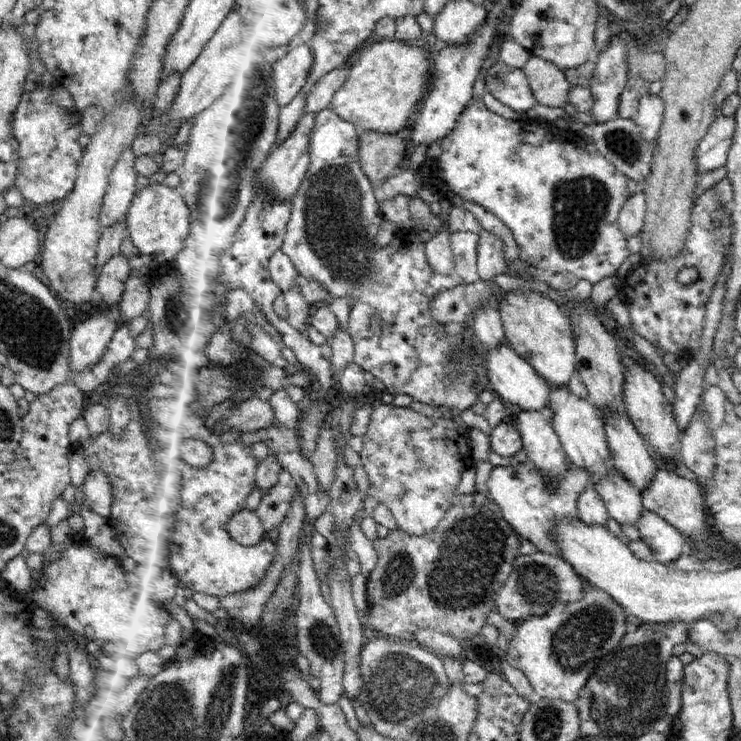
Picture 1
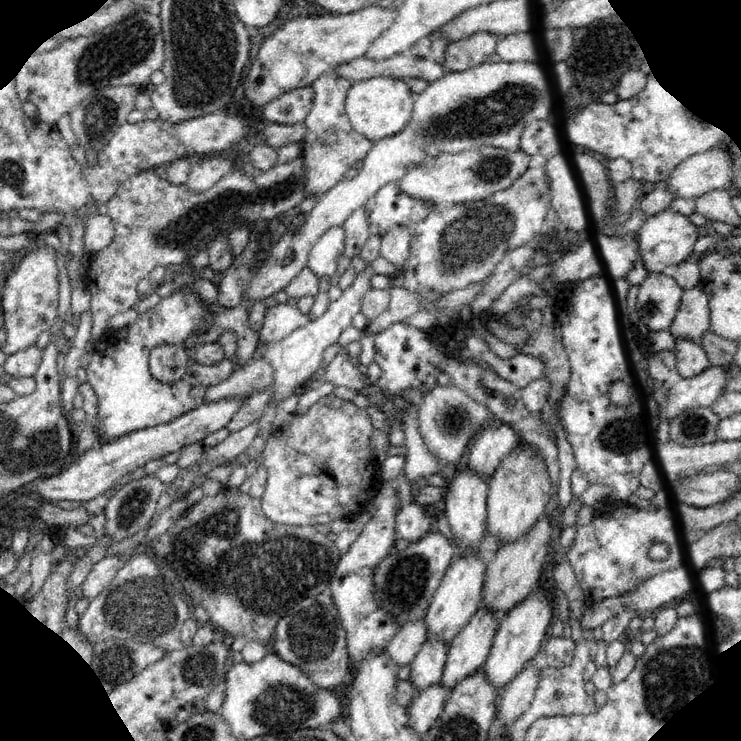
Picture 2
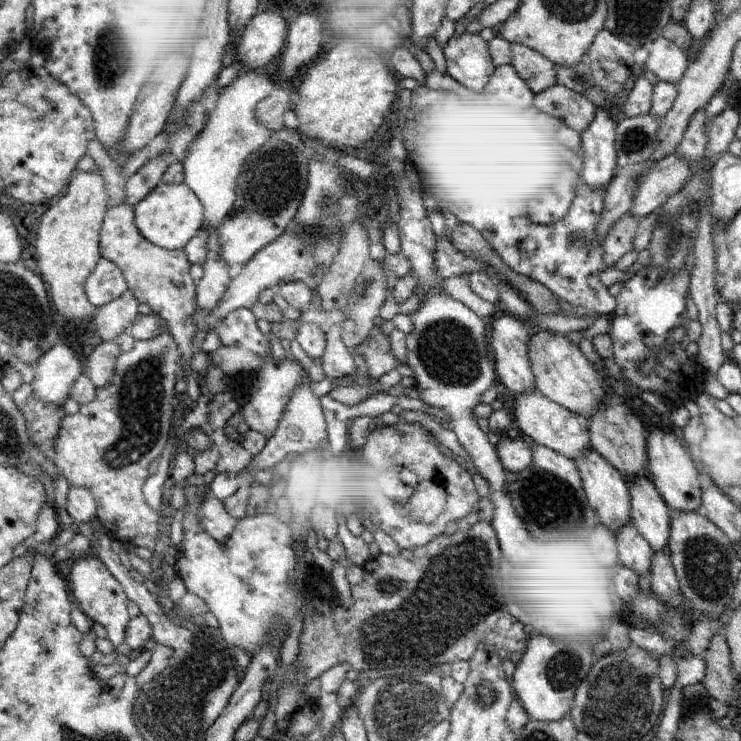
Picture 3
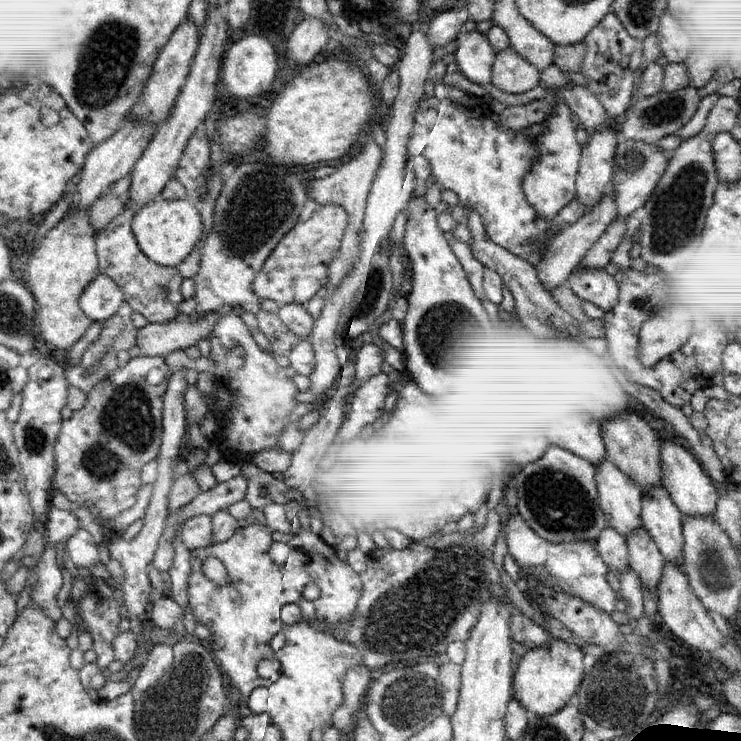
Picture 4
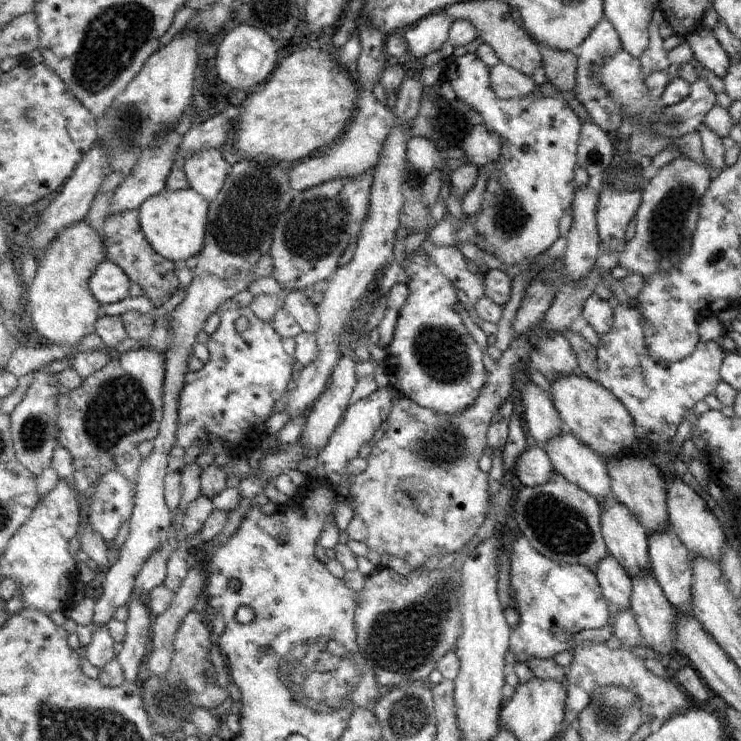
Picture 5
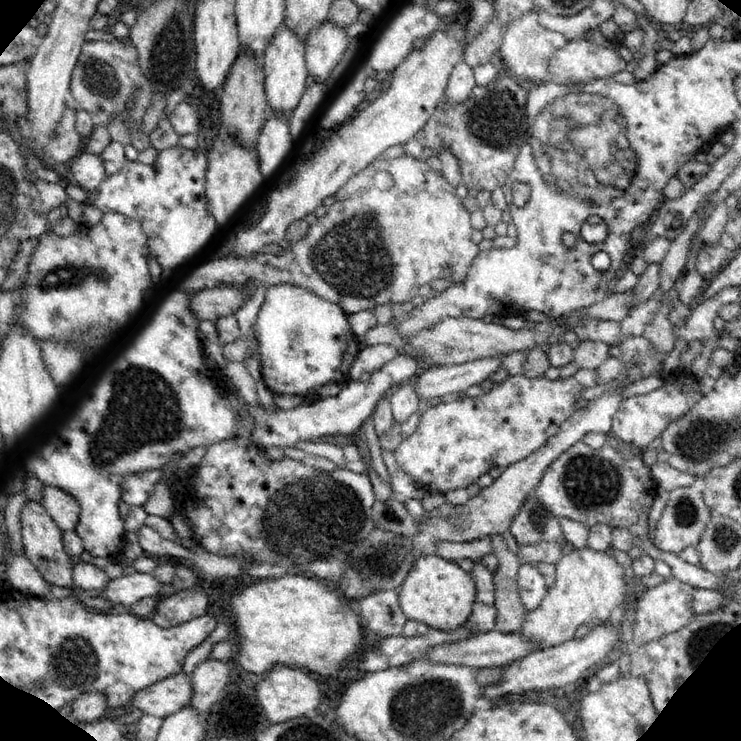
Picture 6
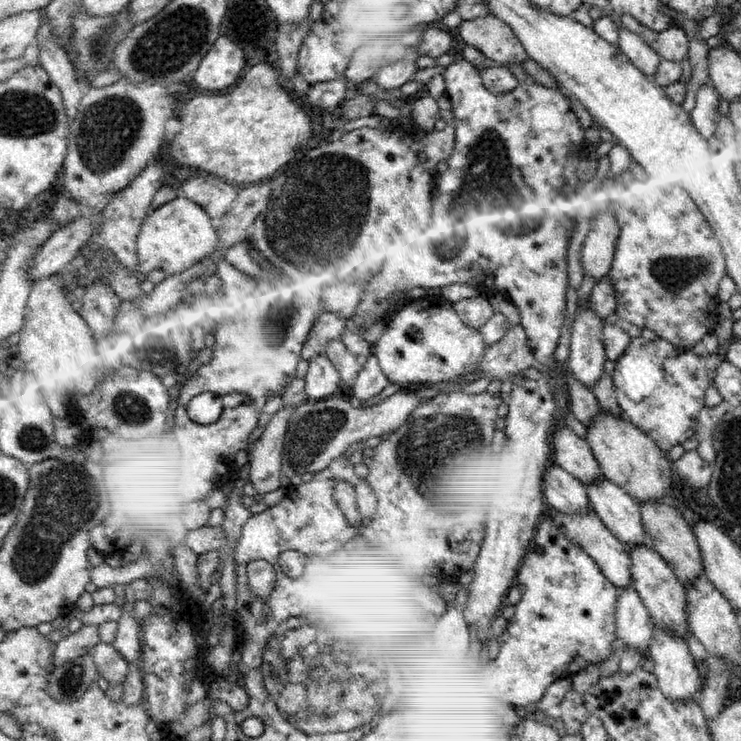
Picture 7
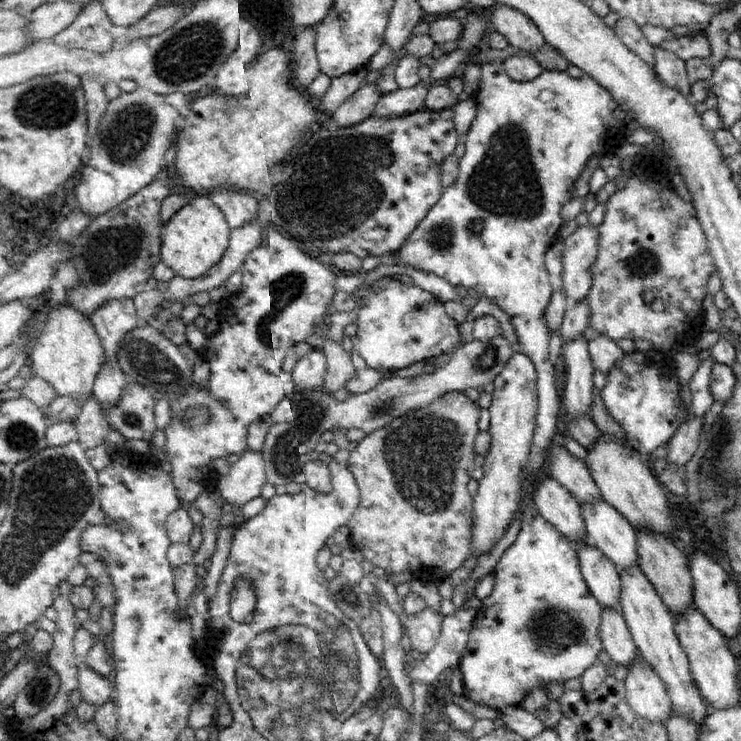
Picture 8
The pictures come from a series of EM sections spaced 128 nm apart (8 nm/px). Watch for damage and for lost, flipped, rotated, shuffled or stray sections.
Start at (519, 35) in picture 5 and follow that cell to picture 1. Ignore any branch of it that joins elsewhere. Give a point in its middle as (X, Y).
(551, 86)

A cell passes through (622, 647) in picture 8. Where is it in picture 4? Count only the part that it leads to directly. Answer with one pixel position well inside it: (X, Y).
(611, 547)

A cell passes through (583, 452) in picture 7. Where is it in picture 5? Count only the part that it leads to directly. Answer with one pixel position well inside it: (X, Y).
(543, 418)

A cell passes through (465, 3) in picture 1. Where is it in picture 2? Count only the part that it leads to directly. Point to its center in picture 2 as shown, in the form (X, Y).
(667, 240)

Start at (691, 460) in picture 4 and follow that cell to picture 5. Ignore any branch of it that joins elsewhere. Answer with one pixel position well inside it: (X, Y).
(687, 516)

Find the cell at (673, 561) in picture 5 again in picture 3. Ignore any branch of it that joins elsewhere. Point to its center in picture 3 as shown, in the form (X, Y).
(650, 516)

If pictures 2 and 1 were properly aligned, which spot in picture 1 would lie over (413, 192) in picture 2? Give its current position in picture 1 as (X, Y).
(255, 232)

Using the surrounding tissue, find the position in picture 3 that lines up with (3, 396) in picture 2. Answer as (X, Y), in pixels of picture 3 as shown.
(154, 673)

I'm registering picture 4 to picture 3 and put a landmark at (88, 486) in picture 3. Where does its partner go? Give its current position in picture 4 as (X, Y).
(84, 501)

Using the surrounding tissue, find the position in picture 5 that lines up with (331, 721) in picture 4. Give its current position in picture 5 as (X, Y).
(327, 736)

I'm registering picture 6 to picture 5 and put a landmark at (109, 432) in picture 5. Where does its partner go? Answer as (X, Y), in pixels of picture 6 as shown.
(612, 470)

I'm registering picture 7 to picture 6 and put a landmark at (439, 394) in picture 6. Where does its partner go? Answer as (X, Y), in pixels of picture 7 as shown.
(295, 388)

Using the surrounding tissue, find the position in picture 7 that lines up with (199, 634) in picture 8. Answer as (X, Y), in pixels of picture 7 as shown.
(218, 625)

